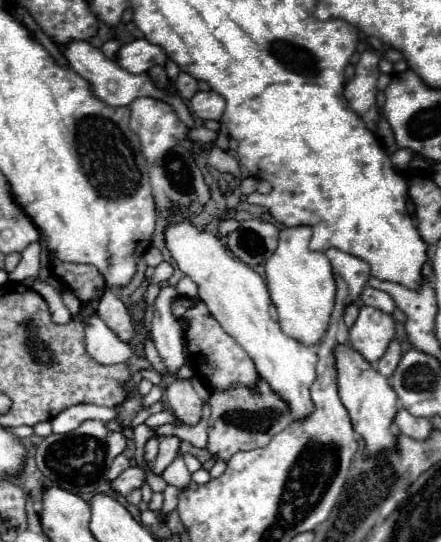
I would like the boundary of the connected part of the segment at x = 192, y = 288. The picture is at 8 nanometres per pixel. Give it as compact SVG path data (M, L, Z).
M186 276L178 282L176 290L178 290L178 294L180 294L180 296L184 296L184 298L194 298L194 296L196 296L196 292L198 292L196 284L194 284L190 278L186 278Z

